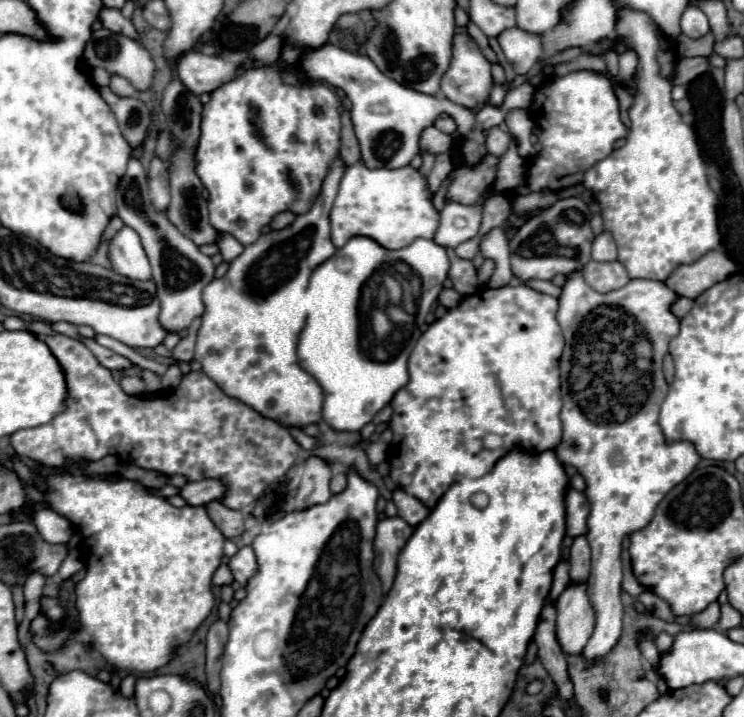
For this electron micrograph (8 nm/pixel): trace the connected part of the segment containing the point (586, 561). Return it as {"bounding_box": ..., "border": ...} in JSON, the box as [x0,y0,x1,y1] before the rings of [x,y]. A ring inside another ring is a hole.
{"bounding_box":[570,535,590,583],"border":[[[584,535],[576,537],[570,547],[570,579],[574,583],[582,583],[590,575],[590,545]]]}

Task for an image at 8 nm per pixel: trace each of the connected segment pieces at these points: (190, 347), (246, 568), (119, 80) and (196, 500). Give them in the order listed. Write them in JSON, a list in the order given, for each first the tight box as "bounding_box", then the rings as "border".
[{"bounding_box":[172,327,196,361],"border":[[[196,327],[188,329],[188,335],[180,339],[180,343],[172,349],[172,357],[176,361],[190,361],[194,357],[194,341],[196,341]]]},{"bounding_box":[228,547,256,585],"border":[[[242,547],[242,549],[238,549],[238,553],[236,553],[234,557],[230,557],[228,567],[230,567],[234,579],[236,579],[240,585],[244,585],[244,583],[254,575],[254,569],[256,569],[256,557],[254,557],[252,547]]]},{"bounding_box":[110,75,136,97],"border":[[[114,75],[110,79],[110,89],[120,97],[134,97],[136,95],[136,89],[124,77],[118,77],[118,75]]]},{"bounding_box":[180,481,222,507],"border":[[[194,481],[194,483],[186,483],[182,489],[180,489],[180,497],[196,507],[196,505],[206,505],[218,497],[222,497],[222,485],[220,481]]]}]

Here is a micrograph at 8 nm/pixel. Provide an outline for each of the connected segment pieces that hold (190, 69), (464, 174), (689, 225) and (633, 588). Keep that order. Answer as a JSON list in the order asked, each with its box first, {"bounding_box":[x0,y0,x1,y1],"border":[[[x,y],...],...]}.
[{"bounding_box":[174,51,240,95],"border":[[[186,51],[176,59],[174,73],[178,81],[192,95],[202,95],[214,91],[218,85],[234,79],[238,75],[240,63],[228,63],[214,55],[202,55],[196,51]]]},{"bounding_box":[446,155,500,205],"border":[[[484,155],[476,165],[458,165],[448,175],[448,191],[446,201],[458,201],[462,205],[476,205],[482,197],[492,191],[496,181],[500,157]]]},{"bounding_box":[584,5,720,281],"border":[[[624,5],[617,10],[614,31],[626,43],[626,47],[636,51],[638,55],[638,67],[634,73],[638,91],[634,95],[634,103],[628,109],[632,127],[628,131],[624,147],[612,151],[610,157],[598,161],[594,167],[590,167],[584,173],[584,187],[590,189],[596,195],[598,203],[602,205],[604,229],[614,235],[618,245],[618,261],[630,273],[628,277],[664,281],[670,275],[670,271],[674,271],[678,265],[692,263],[698,257],[702,257],[706,251],[720,247],[718,217],[716,217],[718,197],[708,187],[706,163],[700,155],[694,129],[682,123],[670,97],[670,81],[660,73],[658,25],[654,25],[654,21],[646,17],[646,13]]]},{"bounding_box":[622,563,646,595],"border":[[[624,563],[624,579],[622,579],[622,589],[624,591],[628,591],[630,595],[640,595],[640,593],[644,593],[646,589],[636,581],[636,577],[632,575],[632,571],[630,571],[630,565],[628,563]]]}]

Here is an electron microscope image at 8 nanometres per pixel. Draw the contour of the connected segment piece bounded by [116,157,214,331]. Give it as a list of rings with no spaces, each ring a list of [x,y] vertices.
[[[138,159],[128,161],[126,175],[118,187],[118,215],[122,221],[132,227],[142,241],[142,247],[152,265],[156,295],[160,301],[160,325],[164,331],[184,331],[190,327],[194,317],[204,313],[202,289],[214,279],[214,263],[208,255],[200,253],[200,249],[184,237],[166,217],[166,213],[158,211],[150,199],[146,185],[146,171]]]

